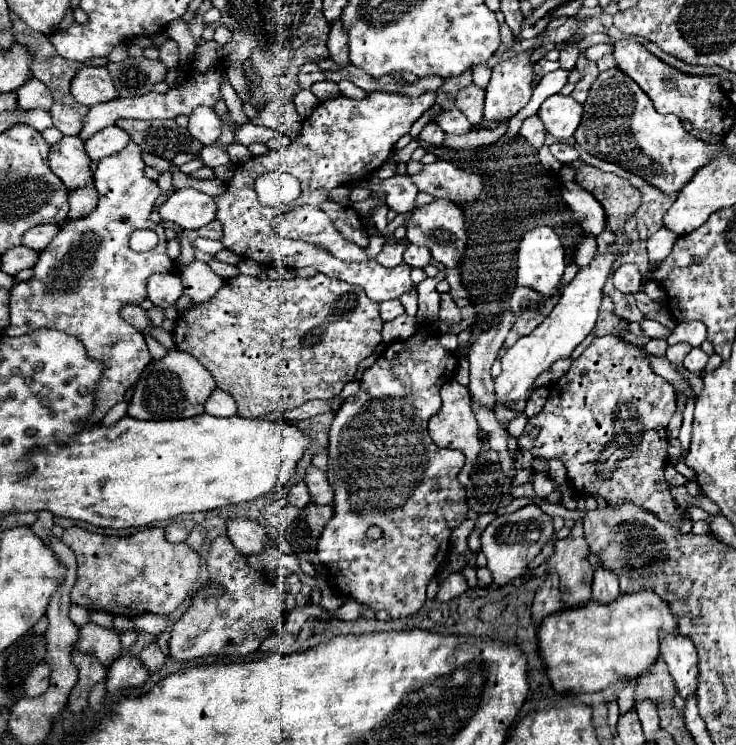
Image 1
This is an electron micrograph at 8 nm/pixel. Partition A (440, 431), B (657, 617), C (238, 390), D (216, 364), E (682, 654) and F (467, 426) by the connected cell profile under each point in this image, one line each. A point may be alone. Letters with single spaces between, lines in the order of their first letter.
A F
B
C D
E

